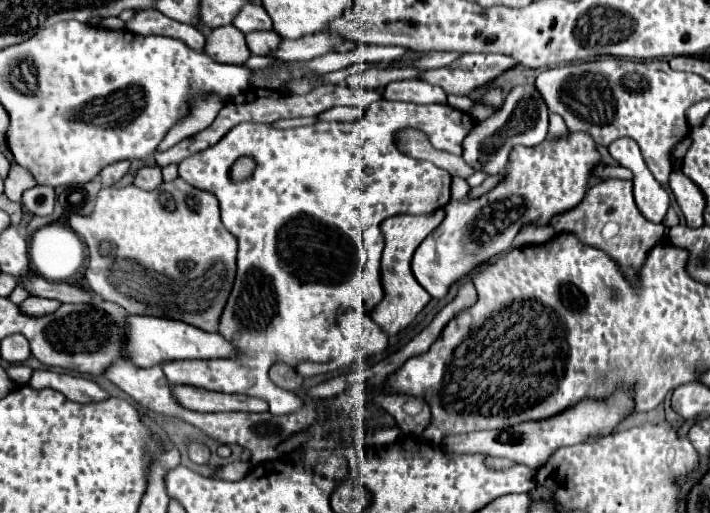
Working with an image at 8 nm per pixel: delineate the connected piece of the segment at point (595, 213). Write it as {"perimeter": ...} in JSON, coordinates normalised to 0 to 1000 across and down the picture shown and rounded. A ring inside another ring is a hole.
{"perimeter":[[[852,349],[849,357],[832,365],[810,411],[799,411],[796,419],[787,419],[785,427],[779,427],[776,439],[779,439],[782,454],[807,454],[818,466],[818,474],[852,489],[858,501],[863,501],[863,509],[869,509],[877,540],[886,544],[886,552],[892,552],[892,556],[900,552],[900,524],[908,513],[914,489],[925,474],[931,474],[937,462],[934,439],[914,435],[903,419],[903,411],[897,407],[897,400],[892,392],[892,357],[877,353],[877,349]],[[855,431],[869,431],[875,439],[872,458],[863,462],[861,470],[852,470],[846,462],[846,442]]]}

